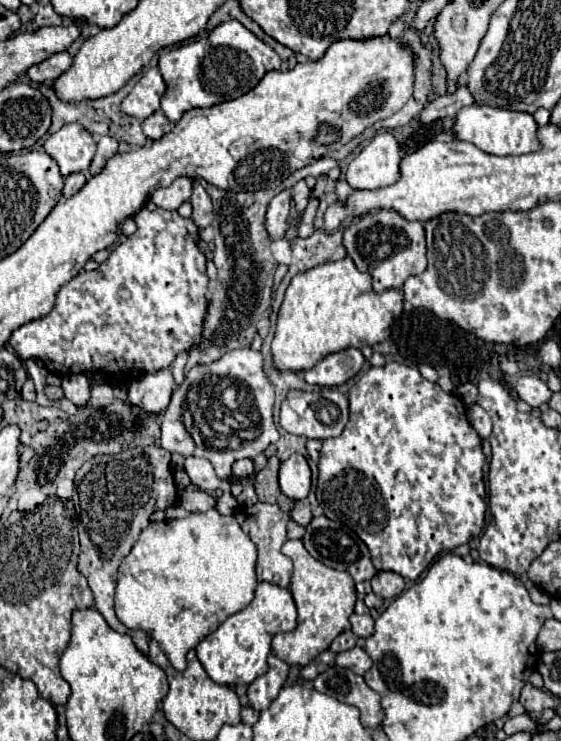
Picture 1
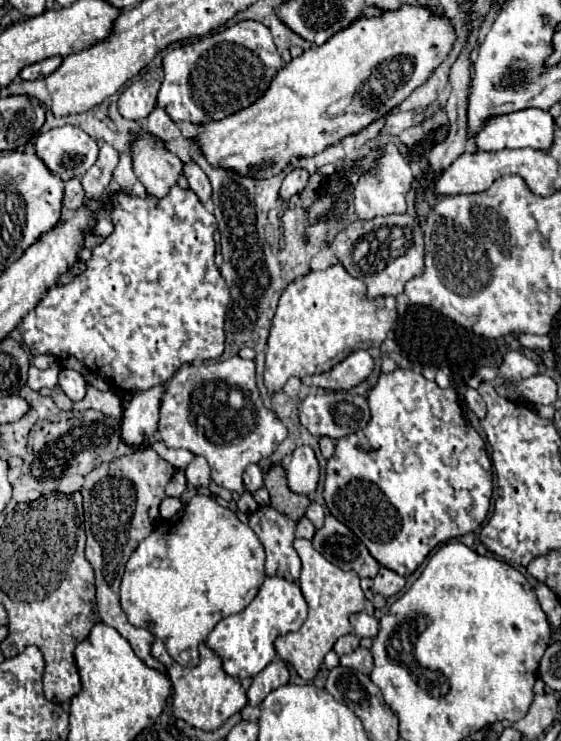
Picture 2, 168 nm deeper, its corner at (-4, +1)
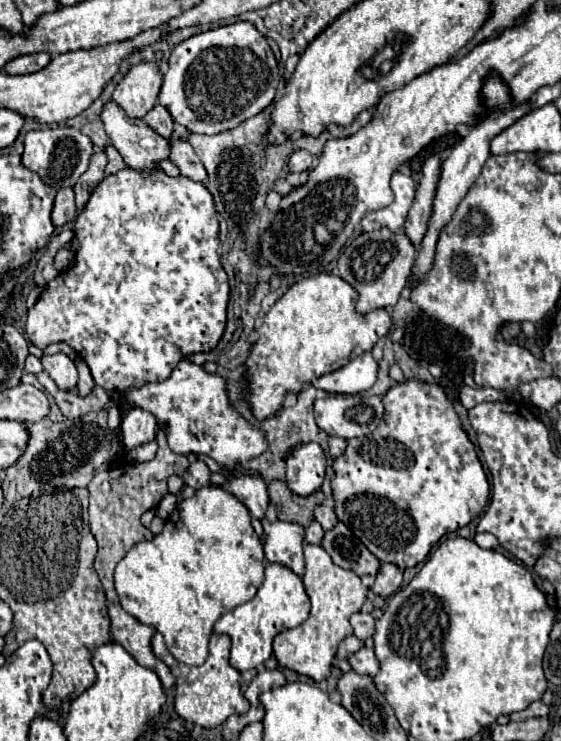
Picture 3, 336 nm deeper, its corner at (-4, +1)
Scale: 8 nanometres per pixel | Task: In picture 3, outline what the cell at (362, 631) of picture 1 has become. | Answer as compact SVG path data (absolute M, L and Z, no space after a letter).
M362 612L354 614L350 618L350 624L354 628L354 636L360 638L360 640L366 640L366 638L374 636L374 622L376 620L372 618L372 614L362 614Z

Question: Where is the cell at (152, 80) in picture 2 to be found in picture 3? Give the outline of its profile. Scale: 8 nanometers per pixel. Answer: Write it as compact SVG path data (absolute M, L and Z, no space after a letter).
M140 62L132 66L116 84L112 100L116 100L130 118L144 118L156 104L162 86L162 72L156 62Z

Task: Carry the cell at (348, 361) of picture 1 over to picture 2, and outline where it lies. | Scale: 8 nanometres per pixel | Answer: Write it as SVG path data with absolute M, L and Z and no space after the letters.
M356 350L338 362L332 370L314 374L312 384L326 390L350 390L370 376L374 362L366 350Z

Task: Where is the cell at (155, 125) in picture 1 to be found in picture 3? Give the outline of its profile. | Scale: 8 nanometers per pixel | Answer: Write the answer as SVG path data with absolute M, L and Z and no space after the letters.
M156 104L156 106L144 116L144 122L146 122L152 130L156 130L160 136L164 136L164 138L170 138L170 136L172 136L172 126L174 126L174 122L172 122L170 112L168 112L164 106Z

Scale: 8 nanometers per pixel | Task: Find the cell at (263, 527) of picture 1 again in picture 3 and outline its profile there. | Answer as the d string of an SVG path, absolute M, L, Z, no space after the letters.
M262 520L264 528L264 554L270 562L288 566L294 574L304 574L304 528L292 522L268 522Z

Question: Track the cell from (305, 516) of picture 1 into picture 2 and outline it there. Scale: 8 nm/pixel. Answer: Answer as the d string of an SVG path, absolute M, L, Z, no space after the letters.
M312 502L308 506L308 510L306 510L306 518L314 524L314 528L322 528L322 524L324 524L324 508L320 504Z

